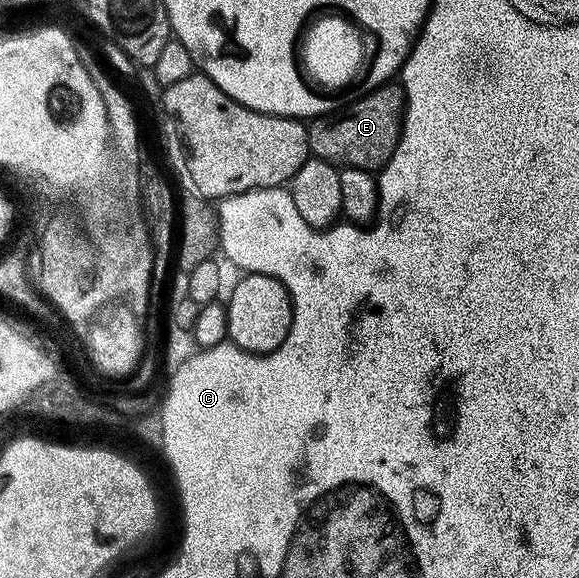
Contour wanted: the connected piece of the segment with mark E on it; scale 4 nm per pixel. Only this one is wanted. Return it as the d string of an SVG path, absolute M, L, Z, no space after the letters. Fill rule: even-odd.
M388 82L371 92L364 92L358 100L352 100L338 112L316 116L307 124L310 155L338 169L360 168L372 174L378 173L379 169L387 165L399 144L403 110L406 107L407 95L398 83Z

